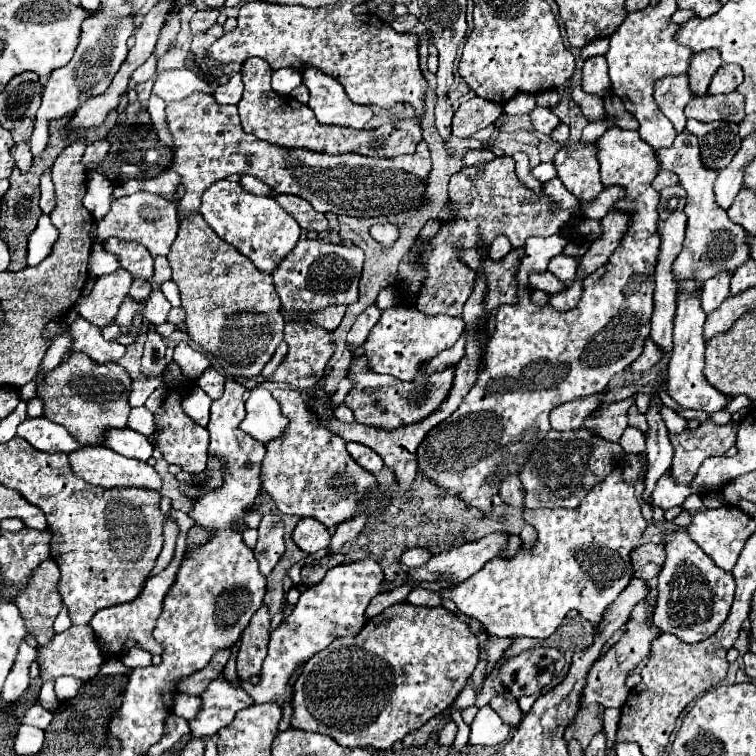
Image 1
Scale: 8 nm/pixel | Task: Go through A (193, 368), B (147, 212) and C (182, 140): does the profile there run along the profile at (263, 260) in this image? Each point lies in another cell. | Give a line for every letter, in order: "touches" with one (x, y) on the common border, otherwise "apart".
A: apart
B: apart
C: touches (205, 190)

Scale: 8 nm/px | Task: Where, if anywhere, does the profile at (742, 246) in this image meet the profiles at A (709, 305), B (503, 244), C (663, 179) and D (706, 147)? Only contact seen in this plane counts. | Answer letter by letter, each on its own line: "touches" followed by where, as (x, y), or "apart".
A: touches (714, 277)
B: apart
C: touches (672, 172)
D: touches (699, 152)

